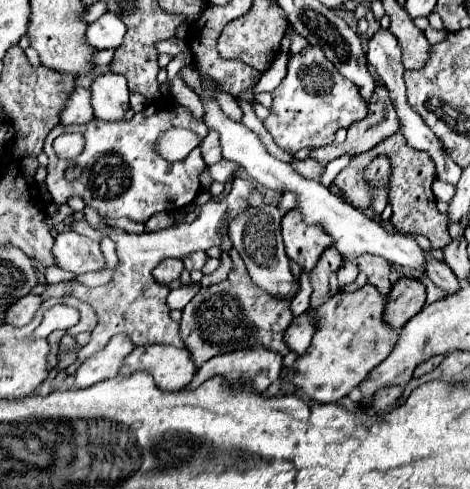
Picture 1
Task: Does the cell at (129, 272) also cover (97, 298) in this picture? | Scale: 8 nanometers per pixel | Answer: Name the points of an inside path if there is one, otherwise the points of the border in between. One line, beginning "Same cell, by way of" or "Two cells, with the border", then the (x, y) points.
Same cell, by way of (129, 274)

